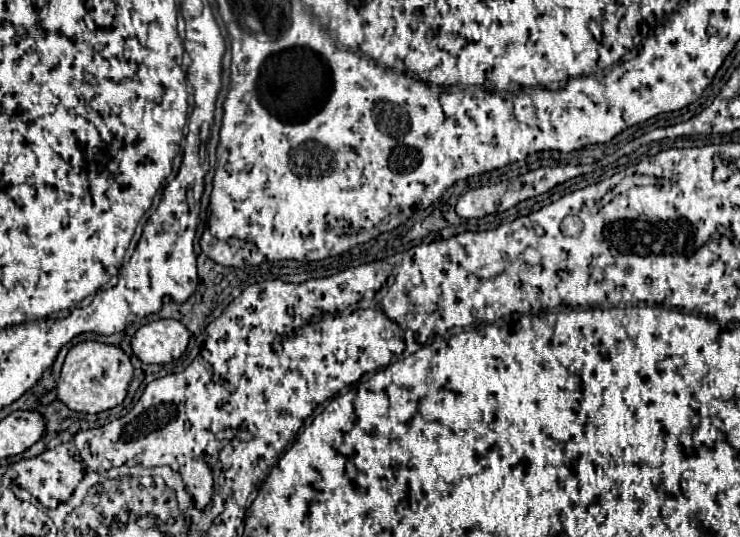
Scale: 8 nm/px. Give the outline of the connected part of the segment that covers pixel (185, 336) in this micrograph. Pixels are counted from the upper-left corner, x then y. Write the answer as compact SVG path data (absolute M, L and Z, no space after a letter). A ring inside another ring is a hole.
M159 319L151 321L133 335L131 349L143 363L171 363L179 359L189 343L189 331L181 321Z

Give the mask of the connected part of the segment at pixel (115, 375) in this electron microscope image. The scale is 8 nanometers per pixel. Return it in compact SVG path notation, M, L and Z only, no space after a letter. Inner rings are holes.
M83 341L73 345L65 357L61 379L57 383L57 399L79 413L101 413L123 403L131 379L133 367L123 349L97 341Z

